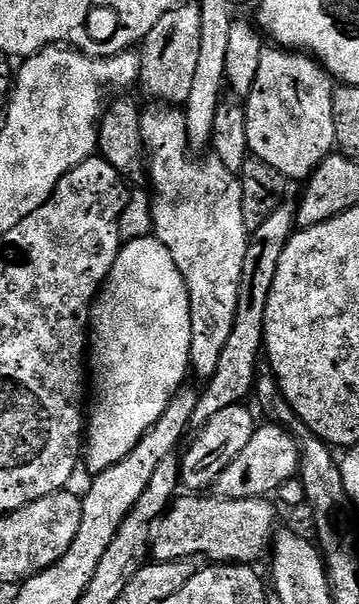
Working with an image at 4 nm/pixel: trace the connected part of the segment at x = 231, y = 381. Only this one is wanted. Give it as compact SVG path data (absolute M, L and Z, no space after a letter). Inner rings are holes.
M291 203L280 205L268 218L261 220L251 234L246 263L242 267L242 283L238 299L238 315L234 317L234 331L226 341L222 351L222 359L218 361L218 371L207 380L205 389L199 390L198 407L194 407L192 425L202 427L218 415L218 411L231 405L239 405L251 398L257 382L256 364L262 361L264 349L264 328L266 327L266 299L270 299L270 287L274 287L274 275L278 275L278 259L282 259L282 251L292 234L297 232L297 206Z

